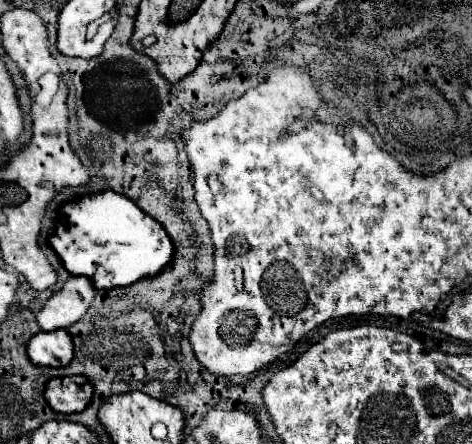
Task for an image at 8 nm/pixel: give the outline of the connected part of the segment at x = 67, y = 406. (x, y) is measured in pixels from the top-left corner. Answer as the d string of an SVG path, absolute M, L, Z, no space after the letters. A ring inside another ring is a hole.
M85 376L51 378L45 384L47 404L61 414L85 410L91 396L93 396L93 386L89 384L89 380L85 380Z

